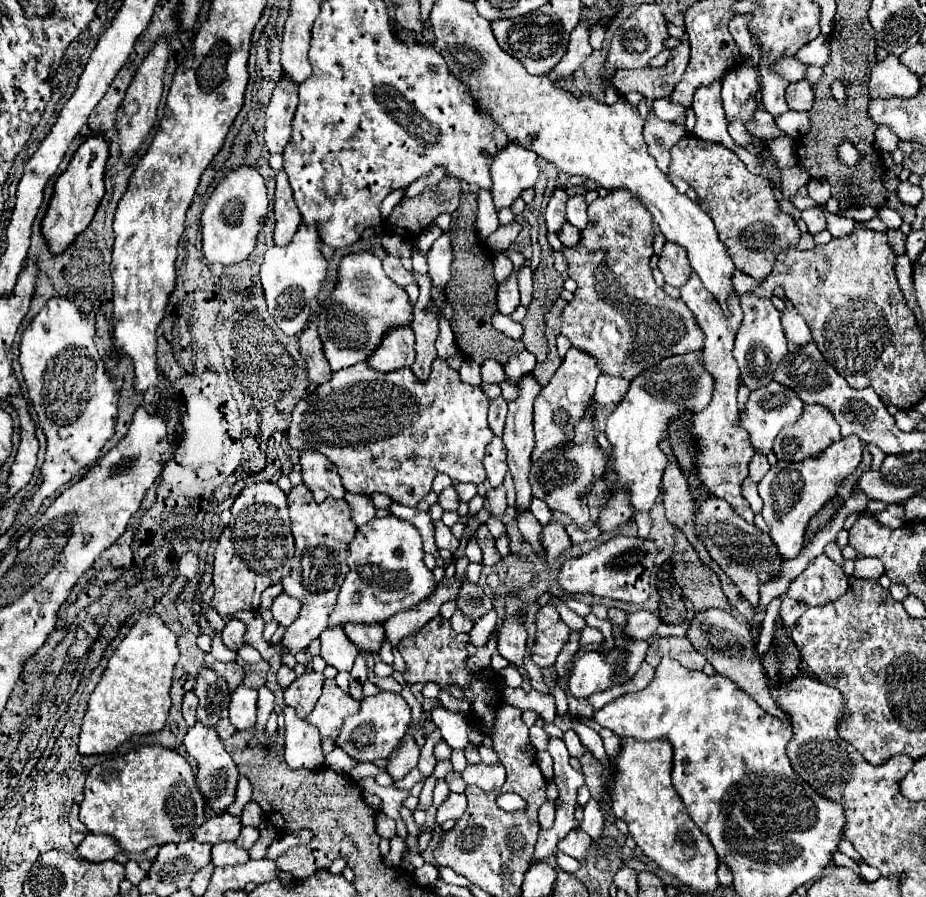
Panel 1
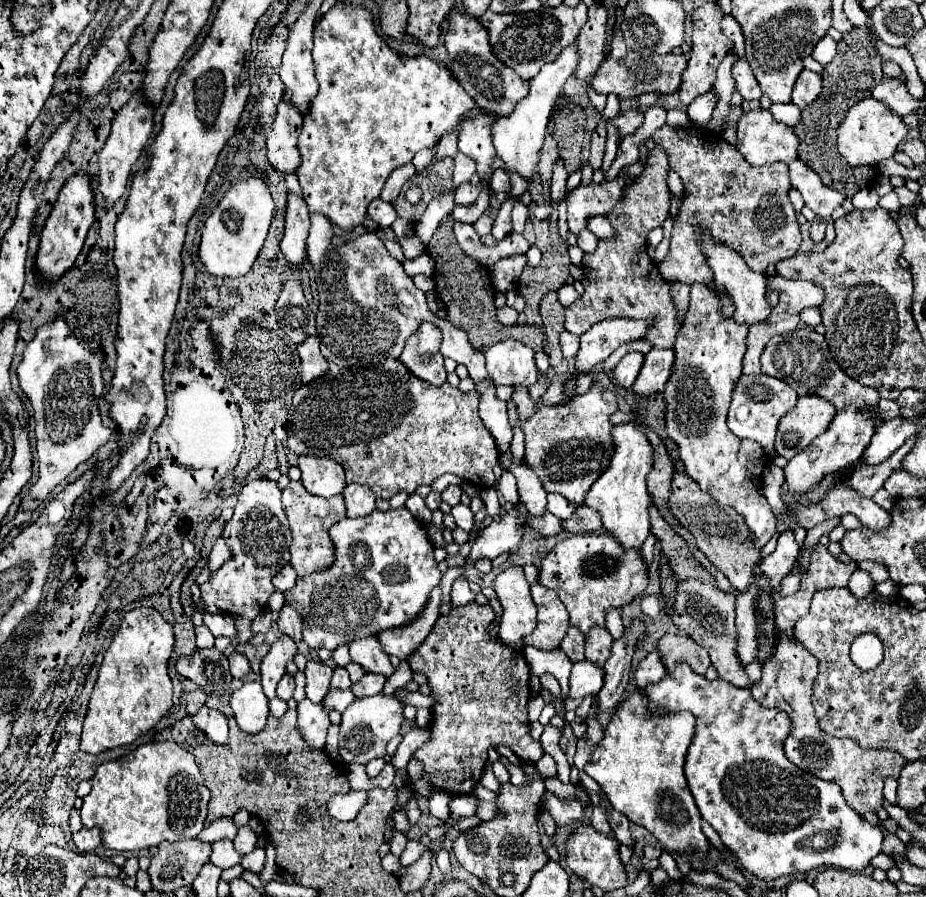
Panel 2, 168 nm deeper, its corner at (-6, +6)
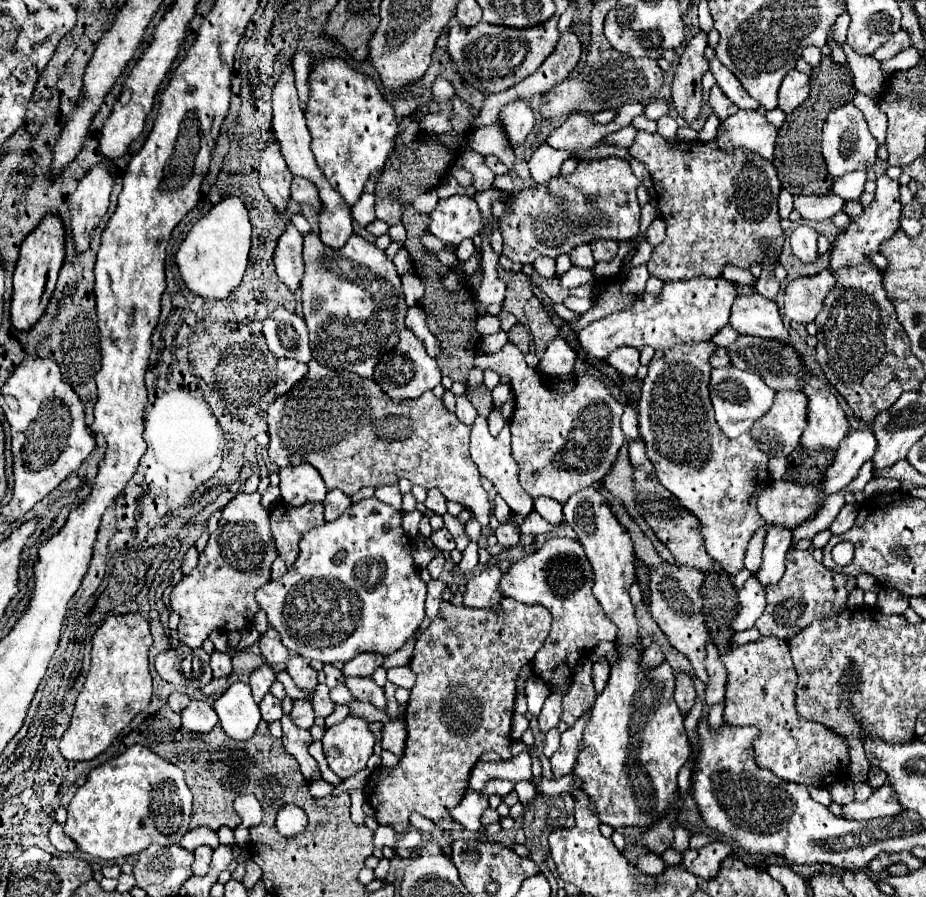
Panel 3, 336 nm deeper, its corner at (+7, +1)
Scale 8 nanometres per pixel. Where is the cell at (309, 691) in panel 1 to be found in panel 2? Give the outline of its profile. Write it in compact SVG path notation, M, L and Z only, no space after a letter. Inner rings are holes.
M307 661L305 667L305 677L307 677L307 697L313 703L321 703L323 697L329 691L329 681L331 681L333 669L321 661Z

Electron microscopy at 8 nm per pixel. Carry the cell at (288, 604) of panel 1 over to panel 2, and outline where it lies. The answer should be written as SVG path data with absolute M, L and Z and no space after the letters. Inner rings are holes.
M283 605L281 615L279 615L279 619L277 619L277 625L279 625L279 631L281 631L283 635L291 637L295 643L301 641L303 623L301 623L301 617L297 615L297 611L293 611L293 607Z

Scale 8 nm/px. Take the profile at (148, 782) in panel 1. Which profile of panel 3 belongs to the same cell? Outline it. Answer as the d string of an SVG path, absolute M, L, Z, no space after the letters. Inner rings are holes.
M132 746L116 758L100 764L88 774L86 784L82 784L68 806L68 820L64 832L78 844L82 852L88 852L100 860L116 860L140 854L150 844L170 846L178 844L188 832L192 820L192 792L184 782L184 772L172 762L156 756L150 748Z

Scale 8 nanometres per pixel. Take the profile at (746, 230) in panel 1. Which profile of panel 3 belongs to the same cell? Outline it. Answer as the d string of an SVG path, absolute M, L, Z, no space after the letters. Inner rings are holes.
M640 130L636 134L634 144L628 148L628 152L636 160L644 162L650 170L654 190L658 194L658 206L666 222L666 238L654 248L650 262L646 264L650 276L656 276L664 282L690 280L696 276L716 278L726 266L752 268L756 264L762 264L764 260L780 258L784 248L784 230L780 226L778 194L782 186L772 162L762 160L754 154L744 154L740 150L724 152L712 142L708 144L700 140L680 140L676 144L668 144L658 132L650 134L646 130Z

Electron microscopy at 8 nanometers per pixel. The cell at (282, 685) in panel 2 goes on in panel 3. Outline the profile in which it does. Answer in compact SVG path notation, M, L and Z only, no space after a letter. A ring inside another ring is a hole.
M268 692L268 696L264 696L264 700L260 702L260 712L262 712L262 720L266 720L268 724L274 720L280 720L280 716L282 716L280 700Z

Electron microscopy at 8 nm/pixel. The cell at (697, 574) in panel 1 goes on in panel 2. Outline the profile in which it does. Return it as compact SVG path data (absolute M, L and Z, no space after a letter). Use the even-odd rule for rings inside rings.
M653 505L649 507L649 519L651 519L651 533L653 533L653 537L659 539L661 549L663 549L665 557L669 559L673 573L679 579L695 577L695 579L701 579L703 583L713 581L713 575L709 575L701 567L701 563L695 561L695 557L687 549L687 543L679 535L675 535L675 531L663 521L663 517L659 515L659 511Z

